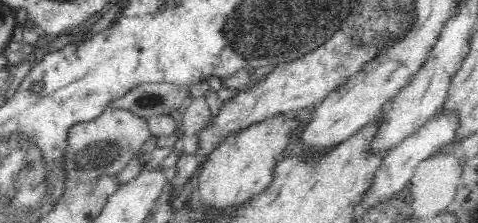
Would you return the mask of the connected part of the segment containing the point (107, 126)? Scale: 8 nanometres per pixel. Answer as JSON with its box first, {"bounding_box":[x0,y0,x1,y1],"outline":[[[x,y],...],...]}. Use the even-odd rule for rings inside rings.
{"bounding_box":[63,109,149,165],"outline":[[[103,109],[103,111],[89,121],[75,122],[69,126],[66,133],[66,148],[63,153],[63,163],[69,165],[73,161],[73,157],[77,155],[77,151],[81,151],[83,147],[87,147],[89,143],[119,143],[119,147],[123,151],[129,153],[139,152],[141,147],[147,143],[149,139],[149,128],[146,124],[146,118],[136,116],[132,111],[121,109]]]}

